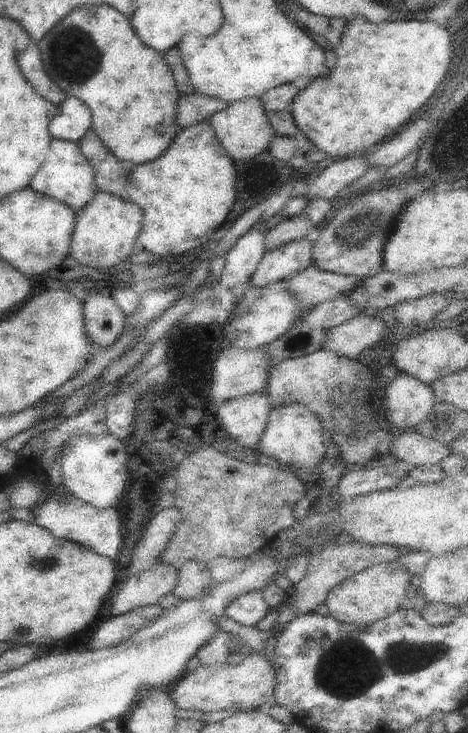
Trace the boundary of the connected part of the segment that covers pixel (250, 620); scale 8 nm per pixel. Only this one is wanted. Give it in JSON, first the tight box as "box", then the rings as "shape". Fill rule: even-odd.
{"box":[226,591,271,626],"shape":[[[262,591],[250,592],[250,594],[244,594],[242,598],[236,598],[226,608],[226,616],[242,626],[255,626],[271,611],[262,594]]]}

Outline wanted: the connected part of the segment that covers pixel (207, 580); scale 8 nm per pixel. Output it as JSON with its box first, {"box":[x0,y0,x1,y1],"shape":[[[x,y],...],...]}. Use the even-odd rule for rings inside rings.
{"box":[171,560,213,600],"shape":[[[191,560],[178,570],[175,587],[171,590],[174,596],[181,600],[200,598],[213,582],[209,563]]]}

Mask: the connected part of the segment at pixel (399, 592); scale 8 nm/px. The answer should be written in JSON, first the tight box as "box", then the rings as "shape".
{"box":[326,560,412,627],"shape":[[[398,560],[371,566],[339,582],[328,594],[326,606],[330,616],[341,623],[350,623],[359,627],[370,626],[373,622],[385,619],[396,609],[400,609],[400,600],[406,596],[412,573]]]}

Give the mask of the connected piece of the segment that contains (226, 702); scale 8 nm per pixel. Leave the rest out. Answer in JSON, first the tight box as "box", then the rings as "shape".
{"box":[168,647,278,712],"shape":[[[245,647],[242,650],[243,658],[236,663],[231,660],[221,665],[204,666],[199,665],[198,668],[187,672],[172,686],[168,691],[170,698],[176,704],[176,708],[182,710],[203,710],[203,712],[214,712],[216,710],[228,710],[233,708],[237,711],[257,710],[261,706],[267,708],[277,704],[276,691],[278,688],[277,671],[270,664],[267,658],[260,653],[256,653],[252,649]]]}

